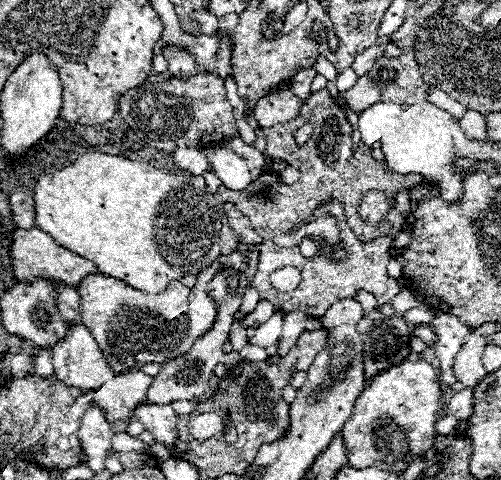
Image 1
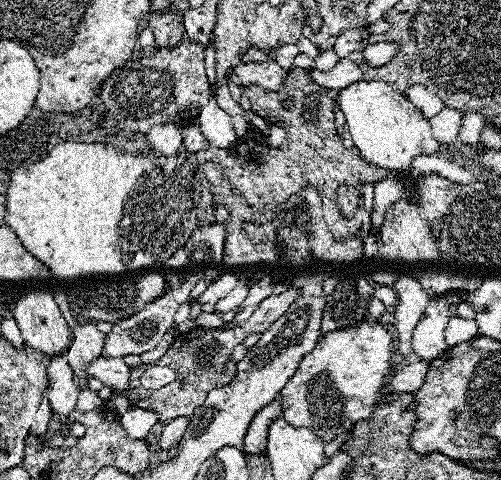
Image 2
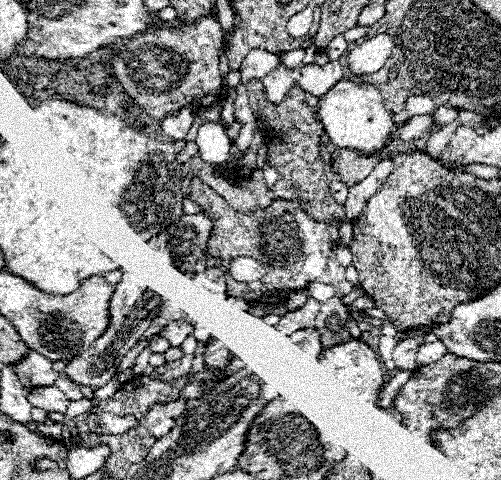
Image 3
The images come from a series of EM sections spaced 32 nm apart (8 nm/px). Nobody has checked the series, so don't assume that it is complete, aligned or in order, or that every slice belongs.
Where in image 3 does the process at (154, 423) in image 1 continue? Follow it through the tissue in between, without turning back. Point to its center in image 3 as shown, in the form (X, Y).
(50, 399)

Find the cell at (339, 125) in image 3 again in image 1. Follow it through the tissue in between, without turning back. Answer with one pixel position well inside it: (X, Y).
(414, 135)

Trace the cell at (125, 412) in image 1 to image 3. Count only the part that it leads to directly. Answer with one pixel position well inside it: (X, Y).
(35, 371)

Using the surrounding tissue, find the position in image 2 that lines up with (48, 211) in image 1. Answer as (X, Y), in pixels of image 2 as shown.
(20, 209)

